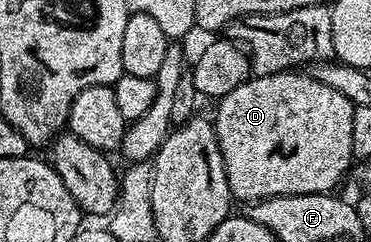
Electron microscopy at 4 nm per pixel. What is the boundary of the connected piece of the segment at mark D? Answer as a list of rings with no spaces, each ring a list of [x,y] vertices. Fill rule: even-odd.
[[[290,70],[270,76],[253,76],[235,86],[231,94],[216,101],[215,127],[223,166],[227,170],[229,194],[234,201],[266,200],[283,194],[332,193],[354,163],[351,150],[351,114],[353,101],[331,86],[323,86],[301,70]]]

